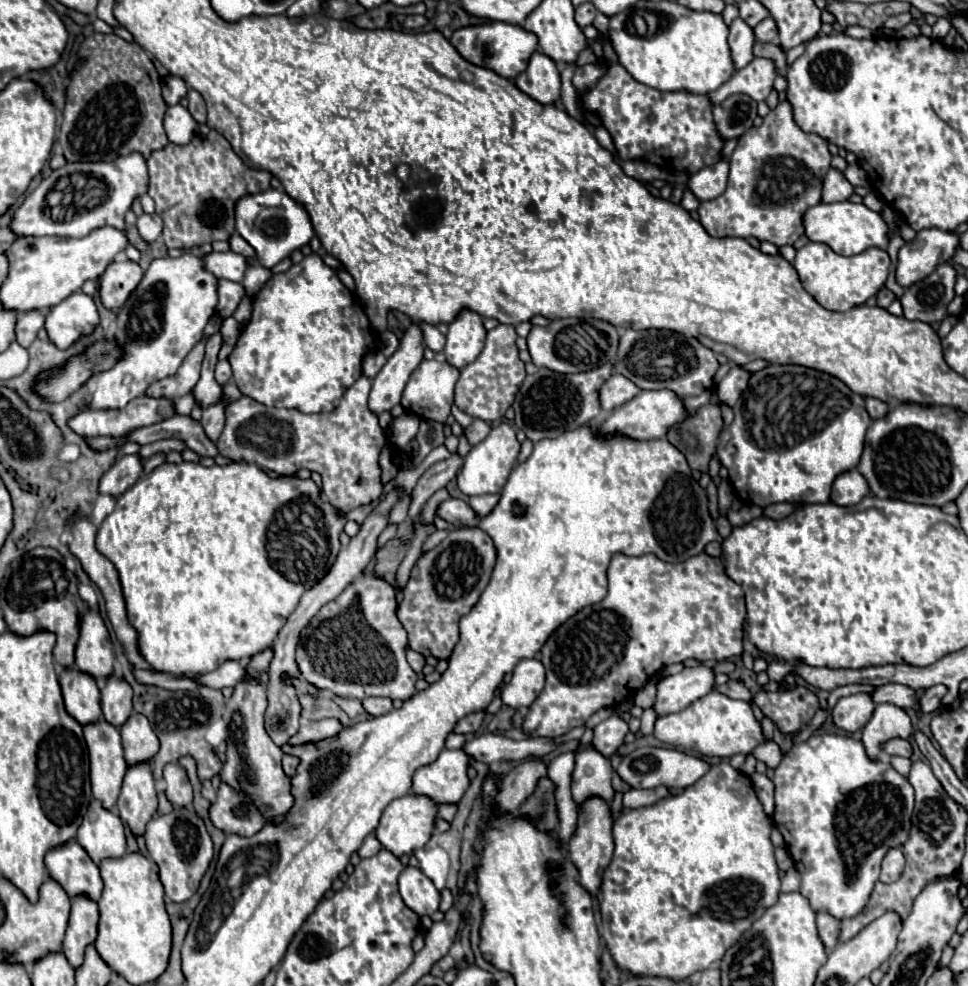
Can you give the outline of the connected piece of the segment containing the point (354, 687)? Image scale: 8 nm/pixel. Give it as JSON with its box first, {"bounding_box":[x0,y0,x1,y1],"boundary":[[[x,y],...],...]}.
{"bounding_box":[296,573,416,701],"boundary":[[[362,573],[302,629],[296,647],[300,675],[316,689],[330,691],[344,699],[364,699],[372,695],[402,701],[410,699],[414,695],[416,673],[406,661],[408,633],[396,609],[392,585],[376,573]]]}

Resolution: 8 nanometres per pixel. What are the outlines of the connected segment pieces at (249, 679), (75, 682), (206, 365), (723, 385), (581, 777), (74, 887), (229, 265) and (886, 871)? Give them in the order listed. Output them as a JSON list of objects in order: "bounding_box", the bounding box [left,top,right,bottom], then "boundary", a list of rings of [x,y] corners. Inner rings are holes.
[{"bounding_box":[220,647,294,821],"boundary":[[[268,647],[262,653],[254,655],[246,667],[246,679],[234,687],[232,697],[226,701],[224,721],[228,727],[228,749],[226,763],[220,771],[220,779],[230,783],[238,791],[246,791],[258,799],[258,809],[268,821],[278,821],[292,807],[294,799],[290,795],[290,779],[282,775],[282,749],[272,743],[264,731],[264,709],[266,709],[266,683],[264,675],[270,671],[274,649]]]},{"bounding_box":[60,669,102,725],"boundary":[[[64,669],[60,675],[60,687],[68,715],[80,725],[90,725],[102,719],[100,689],[90,675],[76,669]]]},{"bounding_box":[192,333,222,407],"boundary":[[[218,333],[208,339],[206,357],[202,361],[202,373],[200,373],[196,387],[192,389],[196,403],[200,403],[202,407],[210,407],[212,403],[218,403],[222,399],[222,387],[214,381],[214,367],[216,367],[216,361],[218,361],[216,355],[218,355],[220,343],[222,343],[222,339],[220,339]]]},{"bounding_box":[716,365,750,405],"boundary":[[[738,365],[732,367],[728,371],[728,375],[716,385],[716,395],[718,395],[718,403],[722,405],[734,405],[742,393],[742,389],[746,389],[750,373],[742,371]]]},{"bounding_box":[572,747,614,805],"boundary":[[[592,747],[576,753],[576,767],[572,773],[572,797],[578,805],[590,795],[612,801],[614,789],[610,785],[610,779],[612,765],[606,757],[602,757]]]},{"bounding_box":[44,841,102,901],"boundary":[[[76,841],[52,849],[44,861],[50,879],[54,879],[68,893],[68,897],[86,895],[92,901],[100,899],[102,895],[100,871]]]},{"bounding_box":[202,251,248,281],"boundary":[[[212,251],[206,257],[202,257],[202,263],[204,263],[206,271],[214,273],[216,277],[230,279],[230,281],[242,281],[244,271],[248,267],[244,255],[238,255],[232,251],[226,251],[226,253]]]},{"bounding_box":[880,847,904,883],"boundary":[[[892,847],[882,859],[880,881],[884,881],[884,883],[896,881],[902,875],[902,869],[904,869],[904,855],[902,855],[900,847]]]}]

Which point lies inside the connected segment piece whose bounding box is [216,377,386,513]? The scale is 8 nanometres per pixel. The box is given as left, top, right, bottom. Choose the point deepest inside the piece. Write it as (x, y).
(343, 446)

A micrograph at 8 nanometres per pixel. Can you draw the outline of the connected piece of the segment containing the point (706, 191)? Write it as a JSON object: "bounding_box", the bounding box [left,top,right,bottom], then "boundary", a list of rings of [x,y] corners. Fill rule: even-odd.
{"bounding_box":[686,161,728,201],"boundary":[[[728,161],[716,163],[714,167],[704,167],[702,171],[694,173],[686,187],[696,195],[698,201],[712,201],[726,189],[728,181]]]}

